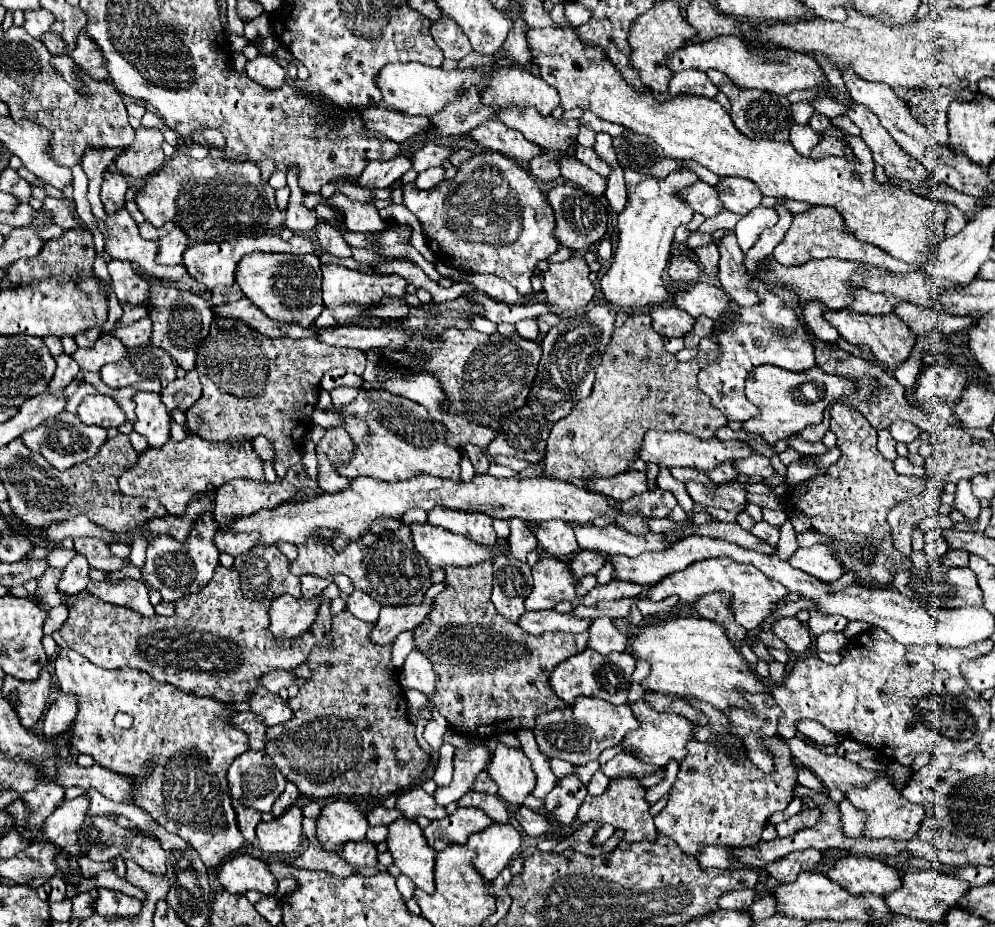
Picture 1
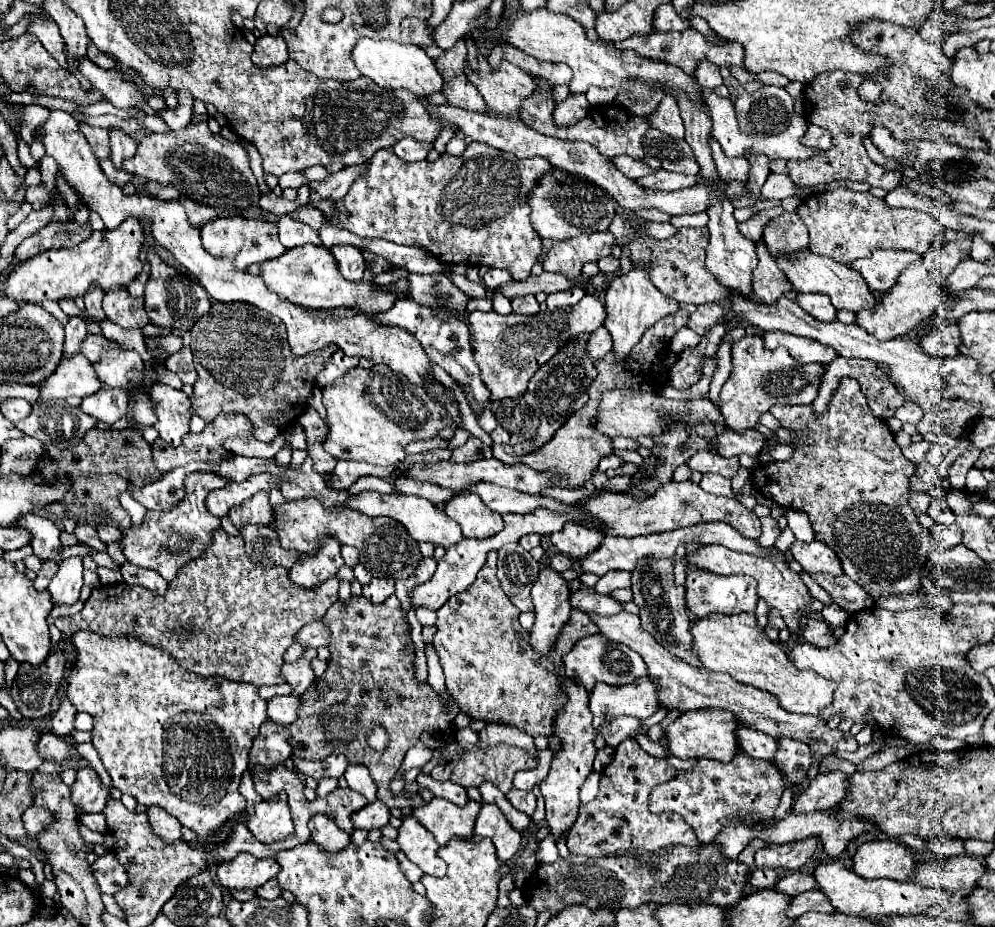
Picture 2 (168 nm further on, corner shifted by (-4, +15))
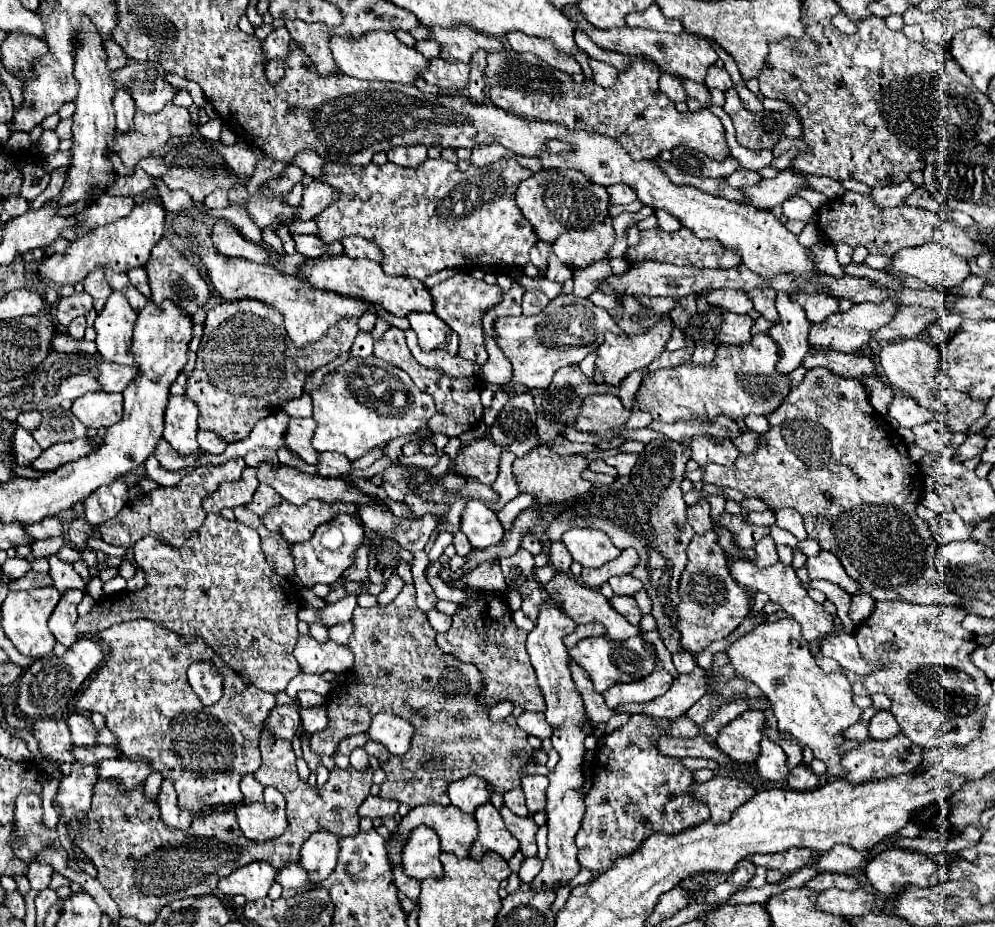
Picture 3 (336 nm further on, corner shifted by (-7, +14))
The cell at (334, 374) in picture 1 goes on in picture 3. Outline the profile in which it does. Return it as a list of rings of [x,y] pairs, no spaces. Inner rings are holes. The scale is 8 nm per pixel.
[[[358,332],[354,346],[350,350],[350,356],[358,356],[358,358],[368,358],[372,354],[372,334],[370,332]]]

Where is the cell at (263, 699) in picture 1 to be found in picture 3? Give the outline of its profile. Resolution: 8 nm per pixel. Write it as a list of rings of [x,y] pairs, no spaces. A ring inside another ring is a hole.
[[[298,636],[294,656],[298,658],[306,674],[324,674],[324,672],[348,672],[354,664],[354,654],[348,646],[326,640],[320,644],[312,636]]]

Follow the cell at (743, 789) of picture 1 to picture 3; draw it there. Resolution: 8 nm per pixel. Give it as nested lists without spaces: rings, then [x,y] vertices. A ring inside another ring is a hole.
[[[716,774],[710,782],[694,786],[694,796],[698,800],[704,798],[704,802],[708,802],[712,816],[710,820],[716,824],[728,822],[732,812],[750,796],[754,796],[754,792],[756,790],[746,780],[730,778],[722,774]]]

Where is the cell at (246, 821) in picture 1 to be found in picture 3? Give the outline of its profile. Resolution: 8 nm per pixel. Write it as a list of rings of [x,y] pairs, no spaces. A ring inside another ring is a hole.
[[[246,774],[242,778],[242,794],[244,794],[244,804],[252,804],[252,802],[260,802],[264,792],[264,786],[254,778],[254,774]]]

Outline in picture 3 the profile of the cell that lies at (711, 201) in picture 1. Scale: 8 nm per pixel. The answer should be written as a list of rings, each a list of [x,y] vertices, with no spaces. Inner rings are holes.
[[[608,186],[606,188],[608,198],[610,198],[610,206],[618,206],[618,204],[630,204],[636,200],[636,192],[630,186]]]

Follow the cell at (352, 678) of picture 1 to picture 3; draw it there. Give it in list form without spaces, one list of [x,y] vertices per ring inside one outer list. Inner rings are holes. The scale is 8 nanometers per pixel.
[[[406,584],[402,592],[396,596],[394,602],[386,606],[372,606],[372,608],[356,608],[354,610],[354,634],[348,642],[348,648],[354,652],[354,668],[348,672],[346,686],[334,688],[330,692],[332,706],[328,708],[328,728],[320,734],[310,736],[310,748],[316,754],[332,756],[338,748],[342,738],[352,734],[366,732],[370,728],[370,720],[378,712],[394,712],[410,720],[416,726],[414,740],[410,750],[404,756],[390,756],[388,764],[384,764],[386,782],[380,786],[382,798],[396,798],[398,802],[406,802],[410,808],[426,806],[426,804],[440,804],[448,806],[448,786],[468,774],[476,774],[484,778],[496,794],[504,794],[512,788],[520,786],[520,768],[528,762],[520,762],[520,758],[512,758],[512,750],[520,748],[526,754],[532,754],[532,746],[526,742],[526,732],[518,726],[502,722],[492,722],[488,718],[490,706],[478,704],[476,696],[484,688],[480,670],[474,664],[458,662],[456,656],[444,654],[436,644],[436,630],[430,626],[426,612],[420,612],[416,606],[416,592],[414,584]],[[432,674],[440,674],[440,682],[432,682]]]

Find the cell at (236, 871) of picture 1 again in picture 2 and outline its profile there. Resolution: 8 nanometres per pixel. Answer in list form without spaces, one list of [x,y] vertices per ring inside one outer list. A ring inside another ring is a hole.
[[[239,853],[235,859],[225,861],[217,869],[217,879],[227,889],[261,887],[279,873],[279,863],[271,859],[257,859],[249,853]]]

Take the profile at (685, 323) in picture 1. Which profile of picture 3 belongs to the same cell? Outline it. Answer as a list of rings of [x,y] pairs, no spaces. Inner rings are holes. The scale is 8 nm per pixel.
[[[726,312],[724,314],[724,334],[720,334],[720,340],[724,344],[748,344],[752,340],[752,330],[754,320],[748,314],[734,314]]]

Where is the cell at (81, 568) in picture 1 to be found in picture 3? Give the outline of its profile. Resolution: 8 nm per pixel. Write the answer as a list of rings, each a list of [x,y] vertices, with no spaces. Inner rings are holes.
[[[72,590],[66,596],[62,596],[58,606],[56,606],[56,610],[54,610],[54,614],[48,620],[50,632],[66,648],[70,648],[78,640],[78,636],[80,636],[78,630],[74,628],[74,624],[76,624],[76,618],[78,618],[76,606],[82,600],[82,596],[84,594],[80,594],[80,590]]]

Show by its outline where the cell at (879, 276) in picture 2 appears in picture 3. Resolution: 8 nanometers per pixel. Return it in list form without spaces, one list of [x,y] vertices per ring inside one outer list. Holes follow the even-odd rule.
[[[938,242],[902,250],[892,256],[892,266],[886,272],[902,272],[922,280],[926,286],[954,288],[972,276],[966,258],[956,256],[948,246]]]

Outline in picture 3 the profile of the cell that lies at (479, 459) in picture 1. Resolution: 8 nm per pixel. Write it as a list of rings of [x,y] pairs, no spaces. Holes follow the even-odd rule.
[[[408,314],[412,330],[418,334],[422,350],[440,348],[458,354],[458,334],[436,314]]]

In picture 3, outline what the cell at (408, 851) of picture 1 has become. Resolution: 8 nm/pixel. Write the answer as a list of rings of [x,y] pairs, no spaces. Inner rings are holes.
[[[418,826],[412,832],[402,852],[402,870],[414,880],[442,878],[444,870],[440,864],[440,842],[432,828]]]

